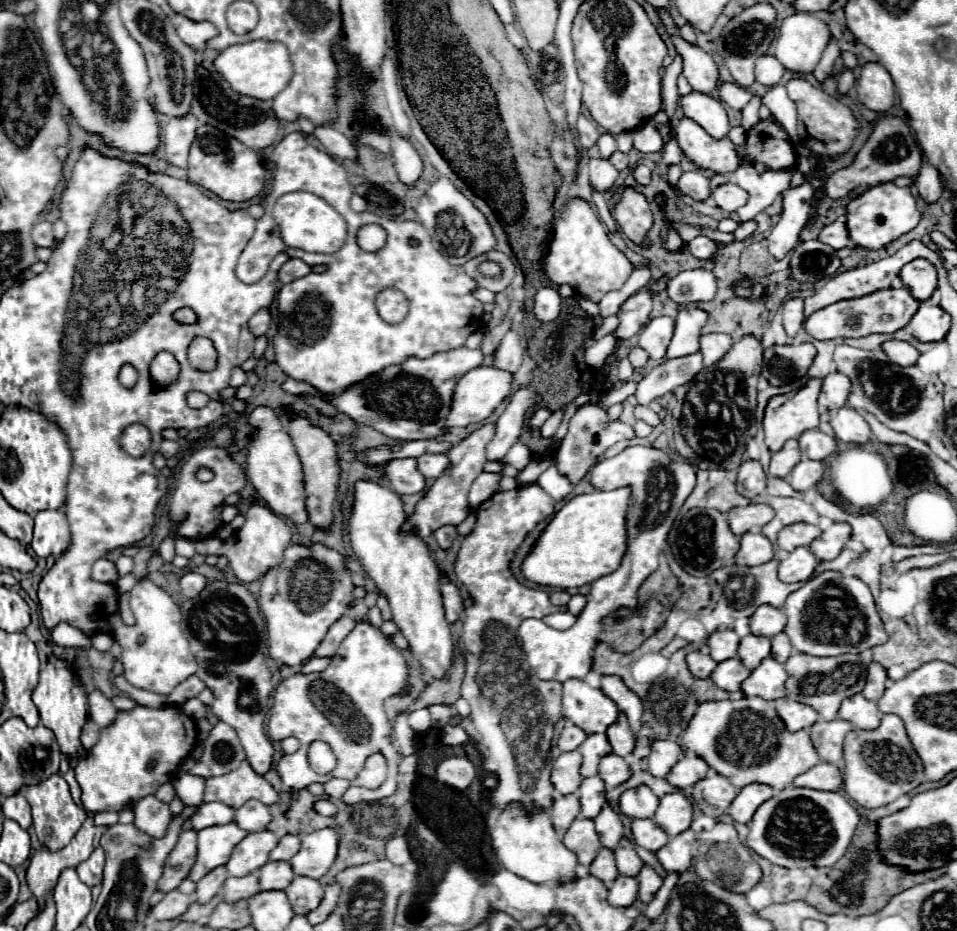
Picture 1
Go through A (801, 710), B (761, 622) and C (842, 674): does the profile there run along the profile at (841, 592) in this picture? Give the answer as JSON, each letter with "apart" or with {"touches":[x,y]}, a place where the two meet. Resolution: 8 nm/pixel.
{"A":"apart","B":{"touches":[786,621]},"C":{"touches":[828,656]}}

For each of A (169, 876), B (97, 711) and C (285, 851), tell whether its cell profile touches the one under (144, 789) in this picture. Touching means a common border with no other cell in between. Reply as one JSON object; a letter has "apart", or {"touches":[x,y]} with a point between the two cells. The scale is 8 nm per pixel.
{"A":"apart","B":{"touches":[112,721]},"C":"apart"}

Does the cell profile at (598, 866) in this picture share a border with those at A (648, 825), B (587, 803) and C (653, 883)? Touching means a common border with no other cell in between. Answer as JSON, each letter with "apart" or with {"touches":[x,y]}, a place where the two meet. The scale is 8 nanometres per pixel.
{"A":"apart","B":"apart","C":"apart"}

